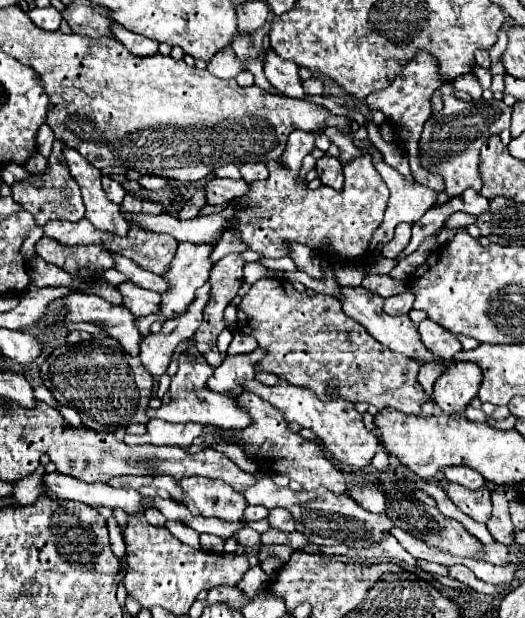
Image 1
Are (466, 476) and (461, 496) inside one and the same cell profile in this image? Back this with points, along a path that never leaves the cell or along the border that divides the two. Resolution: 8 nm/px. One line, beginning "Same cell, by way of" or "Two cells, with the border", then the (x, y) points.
Two cells, with the border (447, 482), (456, 483), (457, 485), (467, 487), (467, 489), (472, 490), (481, 489), (481, 487), (489, 485)

